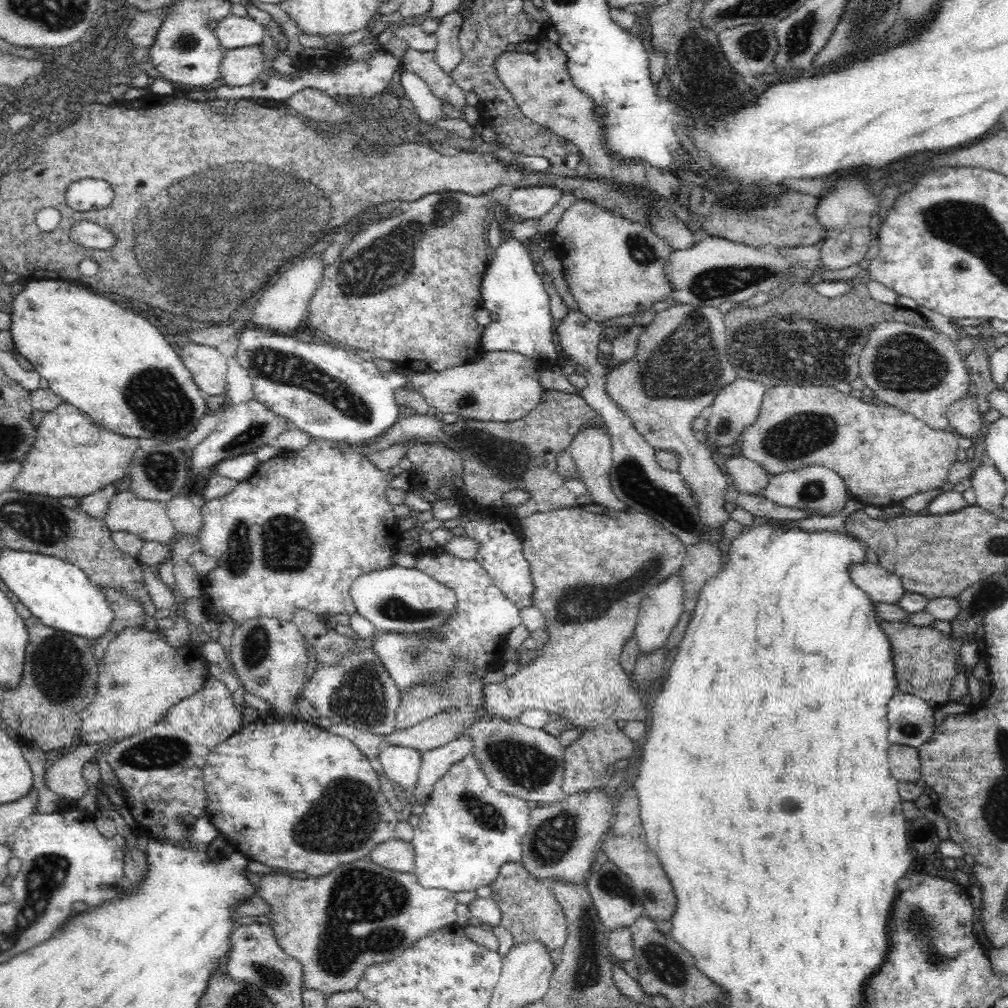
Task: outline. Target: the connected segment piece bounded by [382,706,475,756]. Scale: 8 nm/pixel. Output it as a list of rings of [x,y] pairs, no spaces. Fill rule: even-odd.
[[[468,706],[453,707],[440,715],[430,716],[412,728],[398,729],[385,736],[382,745],[399,745],[417,749],[421,756],[429,750],[440,748],[463,735],[463,728],[475,720]]]

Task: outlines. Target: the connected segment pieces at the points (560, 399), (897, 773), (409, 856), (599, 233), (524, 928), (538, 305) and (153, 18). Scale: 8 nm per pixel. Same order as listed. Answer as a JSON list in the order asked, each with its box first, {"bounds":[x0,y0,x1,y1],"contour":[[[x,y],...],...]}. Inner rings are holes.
[{"bounds":[337,389,604,523],"contour":[[[548,389],[533,409],[522,418],[508,422],[494,422],[472,420],[458,417],[454,423],[444,423],[438,414],[418,414],[409,406],[400,406],[397,422],[380,438],[374,439],[368,446],[352,447],[350,444],[338,443],[337,448],[354,451],[369,460],[373,452],[380,452],[394,445],[421,445],[440,443],[458,453],[463,460],[463,482],[470,501],[480,508],[495,508],[495,511],[504,509],[502,496],[513,490],[523,490],[530,494],[529,500],[518,507],[505,509],[508,518],[512,516],[519,523],[524,518],[535,513],[554,512],[579,506],[582,500],[577,498],[564,484],[563,478],[556,473],[556,456],[559,452],[568,451],[574,436],[584,426],[604,426],[601,416],[578,394]]]},{"bounds":[886,743,921,782],"contour":[[[890,743],[886,756],[889,760],[890,774],[897,781],[915,782],[921,776],[917,749]]]},{"bounds":[367,838,414,872],"contour":[[[396,838],[377,844],[370,850],[367,858],[374,864],[391,871],[414,872],[414,849],[412,845]]]},{"bounds":[552,199,673,322],"contour":[[[576,199],[561,215],[553,228],[552,250],[561,260],[565,280],[580,310],[594,322],[604,322],[632,312],[646,312],[652,304],[673,291],[665,277],[665,264],[673,249],[650,227],[618,216],[591,200]]]},{"bounds":[489,862,568,952],"contour":[[[510,862],[501,866],[489,885],[492,889],[490,897],[500,909],[499,925],[512,934],[512,944],[541,941],[549,952],[562,950],[568,934],[567,920],[563,908],[545,882],[530,875],[521,862]]]},{"bounds":[481,215,558,365],"contour":[[[501,215],[498,222],[501,242],[481,280],[483,307],[492,314],[498,314],[498,321],[491,321],[485,326],[481,336],[481,349],[485,353],[519,352],[535,363],[554,365],[558,354],[550,341],[553,325],[556,323],[550,314],[550,298],[539,274],[534,270],[535,262],[526,247],[526,241],[511,235],[511,228],[515,223],[509,220],[509,216]]]},{"bounds":[124,9,165,48],"contour":[[[156,9],[154,14],[138,14],[132,20],[127,20],[124,39],[136,48],[150,48],[154,43],[161,23],[165,20],[162,9]]]}]

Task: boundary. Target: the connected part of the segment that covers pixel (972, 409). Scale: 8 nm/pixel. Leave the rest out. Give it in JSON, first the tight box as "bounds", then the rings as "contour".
{"bounds":[946,395,984,439],"contour":[[[971,395],[957,400],[948,407],[946,418],[955,435],[969,439],[980,432],[984,422],[977,401]]]}

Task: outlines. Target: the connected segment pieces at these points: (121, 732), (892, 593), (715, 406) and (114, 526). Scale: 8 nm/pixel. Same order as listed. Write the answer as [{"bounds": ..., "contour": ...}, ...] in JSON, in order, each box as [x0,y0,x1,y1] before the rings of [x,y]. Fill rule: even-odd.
[{"bounds":[81,626,208,746],"contour":[[[139,626],[124,629],[97,662],[96,696],[81,712],[81,742],[104,746],[157,726],[169,708],[201,690],[208,677],[206,665],[193,644],[172,646],[153,630]]]},{"bounds":[849,563,905,604],"contour":[[[855,563],[849,568],[849,575],[853,583],[873,602],[894,604],[905,591],[898,575],[888,572],[878,564]]]},{"bounds":[706,378,765,448],"contour":[[[737,378],[733,383],[728,384],[722,391],[718,392],[714,402],[712,403],[712,416],[708,420],[706,432],[708,432],[708,444],[710,448],[718,448],[718,446],[730,446],[736,442],[736,438],[741,436],[750,424],[756,422],[758,418],[758,408],[765,387],[759,382],[748,380],[744,378]]]},{"bounds":[104,490,177,546],"contour":[[[132,490],[118,492],[110,502],[104,520],[110,532],[123,531],[143,541],[168,546],[177,535],[167,514],[167,504],[136,497]]]}]

